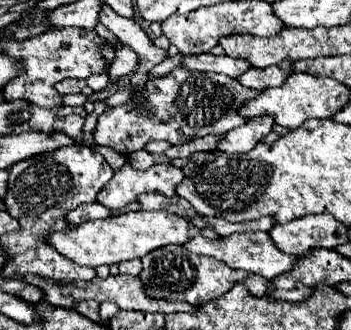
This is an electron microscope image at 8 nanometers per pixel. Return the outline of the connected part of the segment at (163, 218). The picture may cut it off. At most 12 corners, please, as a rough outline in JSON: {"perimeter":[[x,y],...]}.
{"perimeter":[[167,211],[85,221],[47,235],[77,265],[139,259],[197,229]]}

